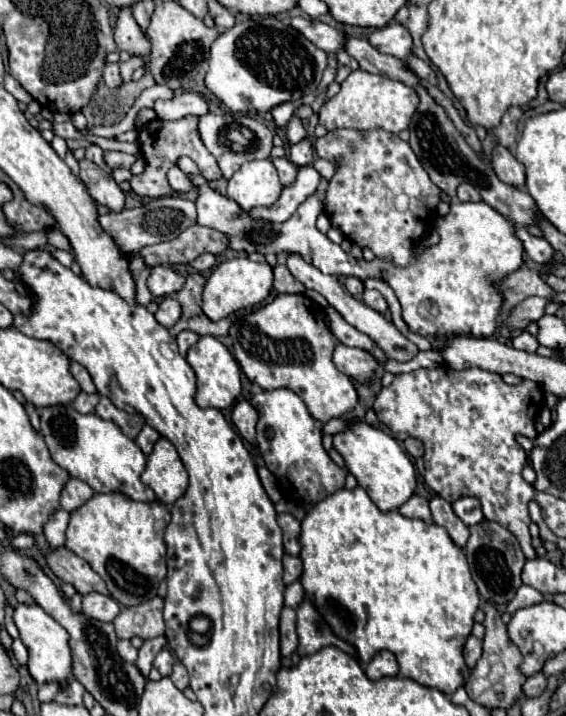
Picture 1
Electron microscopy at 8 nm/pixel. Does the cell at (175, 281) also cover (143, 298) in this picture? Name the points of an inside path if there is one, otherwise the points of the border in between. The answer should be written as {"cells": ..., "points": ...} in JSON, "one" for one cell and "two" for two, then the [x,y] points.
{"cells":"two","points":[[152,268],[150,270],[150,275],[147,279],[146,284],[149,288],[149,291],[151,292],[151,295],[155,299]]}

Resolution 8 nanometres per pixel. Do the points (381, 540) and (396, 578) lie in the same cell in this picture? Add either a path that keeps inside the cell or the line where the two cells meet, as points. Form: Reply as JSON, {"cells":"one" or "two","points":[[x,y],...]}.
{"cells":"one","points":[[395,549]]}

